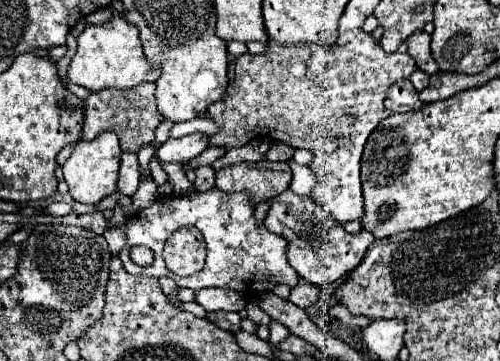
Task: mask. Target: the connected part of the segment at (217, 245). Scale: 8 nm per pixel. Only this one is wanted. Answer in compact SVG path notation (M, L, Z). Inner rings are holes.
M213 188L209 192L197 192L191 198L181 196L161 196L149 208L137 212L127 226L127 248L119 252L119 258L127 272L131 274L149 274L149 276L167 276L173 278L179 286L201 290L209 286L217 288L231 288L243 294L261 294L273 290L277 284L289 284L291 288L299 282L299 276L285 258L287 240L281 236L271 234L265 226L257 226L253 218L253 208L247 202L247 194L223 194L221 190ZM183 224L193 224L203 232L207 244L207 260L205 268L193 276L181 278L163 266L163 244L167 236ZM131 246L147 246L153 250L155 260L149 266L139 266L131 260L129 250Z

